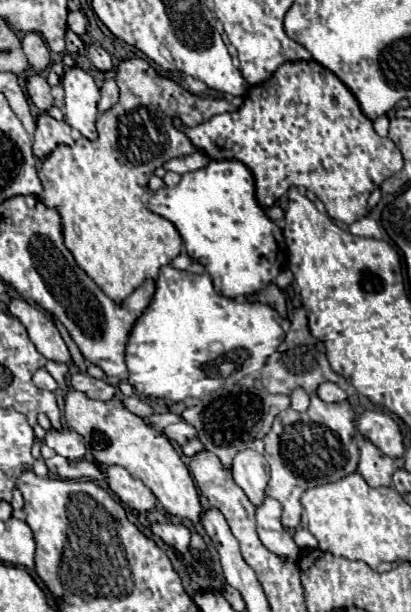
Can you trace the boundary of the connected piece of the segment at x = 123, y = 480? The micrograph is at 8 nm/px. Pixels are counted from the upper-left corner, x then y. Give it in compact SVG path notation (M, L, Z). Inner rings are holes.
M106 467L108 487L128 507L136 511L150 511L156 505L152 491L138 479L134 479L124 467Z

